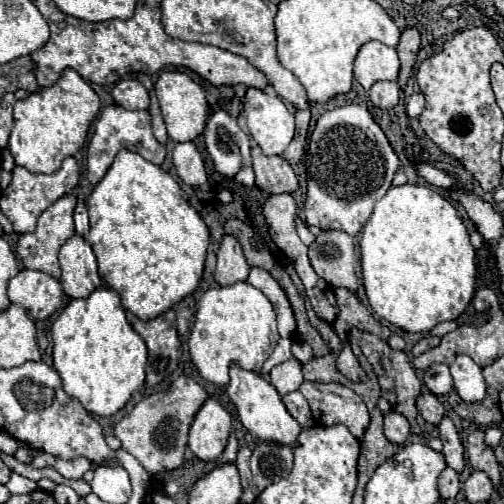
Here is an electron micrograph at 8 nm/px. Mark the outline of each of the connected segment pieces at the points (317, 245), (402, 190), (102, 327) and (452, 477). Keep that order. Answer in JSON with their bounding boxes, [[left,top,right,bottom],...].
[[308,232,358,292],[360,184,476,332],[52,286,146,416],[438,466,460,500]]

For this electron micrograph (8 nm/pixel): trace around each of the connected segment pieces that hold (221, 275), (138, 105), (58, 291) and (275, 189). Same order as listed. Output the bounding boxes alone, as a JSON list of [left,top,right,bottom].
[[214,234,250,286],[112,78,150,110],[8,270,64,320],[252,146,298,194]]

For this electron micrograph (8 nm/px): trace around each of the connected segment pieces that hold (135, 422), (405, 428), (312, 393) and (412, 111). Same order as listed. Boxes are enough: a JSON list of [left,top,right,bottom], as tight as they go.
[[114,376,208,474],[384,412,410,446],[300,382,370,438],[406,92,424,118]]

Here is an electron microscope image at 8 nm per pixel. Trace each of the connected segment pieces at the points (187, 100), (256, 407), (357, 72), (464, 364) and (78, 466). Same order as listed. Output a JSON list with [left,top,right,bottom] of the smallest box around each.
[[156,70,208,142],[226,364,302,446],[354,42,400,90],[450,356,486,402],[54,458,92,480]]

